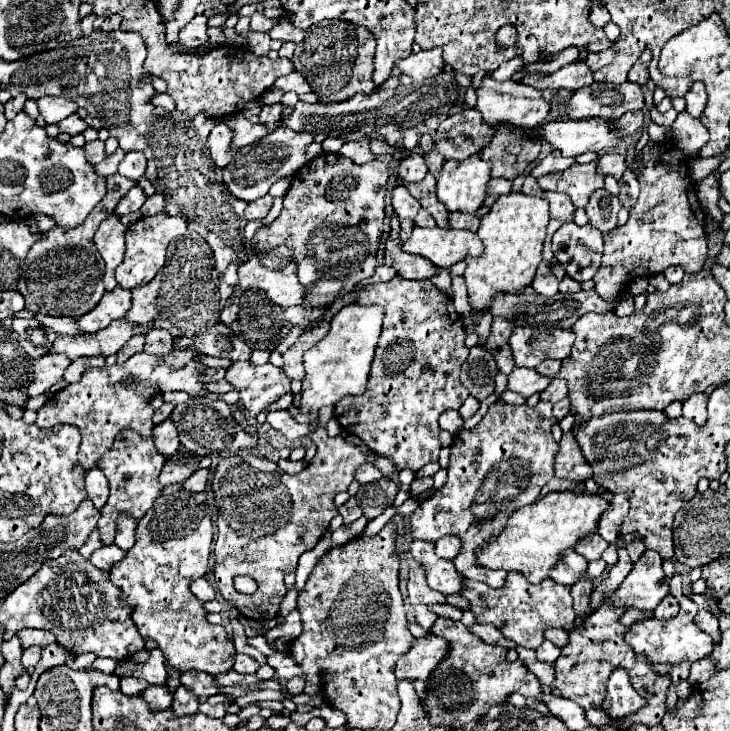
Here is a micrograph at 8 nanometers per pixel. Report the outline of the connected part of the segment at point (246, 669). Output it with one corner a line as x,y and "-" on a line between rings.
238,654
236,662
234,662
234,670
240,672
240,674
256,674
258,668
260,668
260,664
246,654

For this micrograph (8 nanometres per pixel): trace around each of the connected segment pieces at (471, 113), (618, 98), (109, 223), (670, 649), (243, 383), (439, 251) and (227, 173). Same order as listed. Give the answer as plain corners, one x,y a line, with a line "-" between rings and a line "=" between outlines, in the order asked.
474,108
448,116
448,120
440,124
438,132
448,136
446,140
436,142
436,148
446,160
468,158
488,146
494,138
494,128
488,126
482,120
482,114
=
624,82
624,84
598,84
586,86
568,102
566,114
572,120
586,120
586,118
604,118
604,120
618,120
630,110
644,108
644,94
638,84
=
112,214
110,218
106,218
106,222
102,222
102,226
94,236
98,252
106,262
106,274
102,280
108,292
116,288
114,270
124,260
124,234
126,234
126,226
120,222
116,214
=
675,573
670,581
670,593
682,606
682,612
678,614
678,618
670,618
670,622
658,622
656,618
648,618
644,622
632,624
626,634
626,642
630,642
634,652
644,654
650,662
662,662
662,664
696,662
696,660
710,656
710,652
714,650
712,638
706,632
702,632
694,622
694,618
698,614
698,606
682,593
683,590
680,587
682,587
682,579
679,573
=
232,362
226,380
240,390
240,400
250,416
258,416
266,406
290,392
290,378
272,364
254,366
252,362
=
414,228
408,242
402,244
408,254
418,254
434,266
450,268
466,256
480,256
484,244
478,234
470,230
442,230
442,228
=
278,128
276,132
268,134
262,142
256,142
254,146
244,146
234,156
234,162
222,170
224,182
230,188
230,192
236,198
242,198
246,202
262,198
274,182
280,178
296,174
308,160
306,148
314,142
314,134
310,132
294,132
290,128

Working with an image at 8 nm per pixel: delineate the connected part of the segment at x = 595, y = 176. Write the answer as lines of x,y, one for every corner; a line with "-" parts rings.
598,162
572,164
564,172
554,172
554,174
538,178
538,184
544,190
568,194
576,208
584,208
588,204
590,196
596,190
604,188
604,178
602,178
602,174
596,172
596,164

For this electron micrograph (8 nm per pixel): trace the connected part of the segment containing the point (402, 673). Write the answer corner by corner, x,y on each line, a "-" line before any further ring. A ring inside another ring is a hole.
440,636
420,638
416,640
416,646
404,654
396,666
394,674
398,680
430,680
436,666
446,658
448,654
448,642

